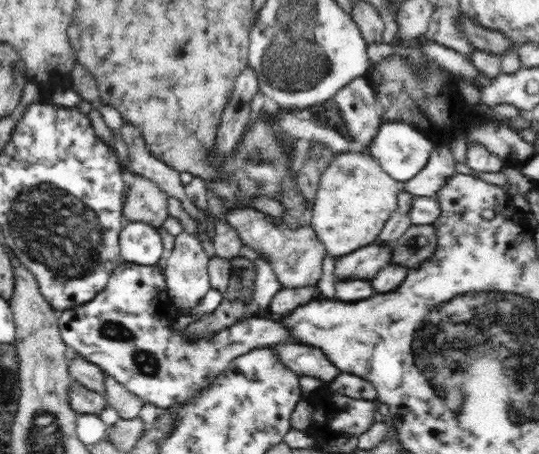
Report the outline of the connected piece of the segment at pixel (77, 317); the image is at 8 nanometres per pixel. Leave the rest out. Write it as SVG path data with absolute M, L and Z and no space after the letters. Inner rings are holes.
M125 262L117 267L112 266L111 270L106 287L94 299L58 313L63 342L71 351L77 352L86 361L100 367L106 376L119 381L136 398L146 403L154 403L158 408L165 409L178 403L185 403L186 399L192 399L196 393L208 387L218 374L226 370L229 363L238 355L258 347L272 347L292 341L291 334L280 325L279 318L267 314L258 317L247 316L232 327L217 332L210 339L199 339L195 342L186 340L184 332L170 328L170 324L180 312L170 299L165 274L162 274L160 267Z

